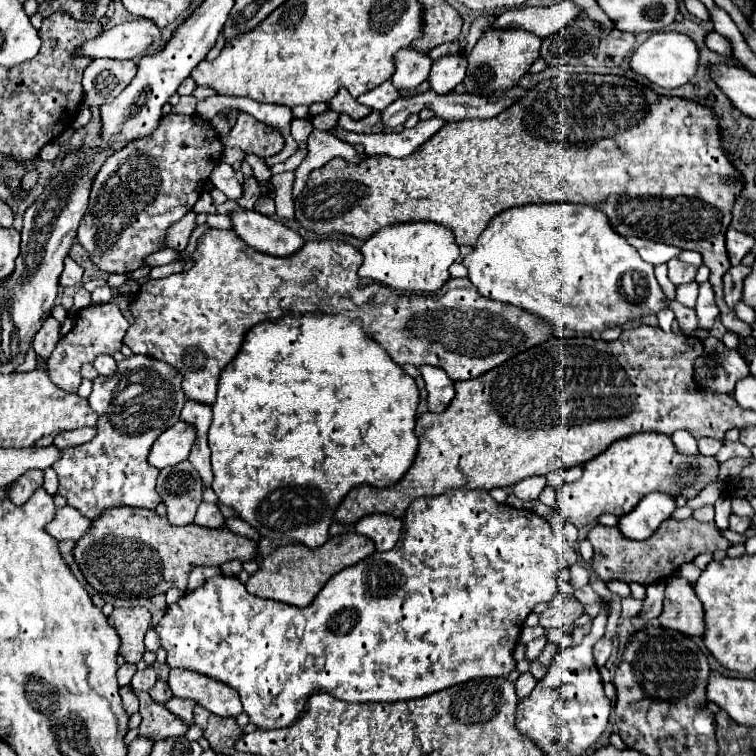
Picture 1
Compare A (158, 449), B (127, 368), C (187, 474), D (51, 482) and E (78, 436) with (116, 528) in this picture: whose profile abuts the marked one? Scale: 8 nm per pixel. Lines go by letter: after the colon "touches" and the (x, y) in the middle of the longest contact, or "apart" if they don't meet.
A: apart
B: touches (122, 506)
C: touches (177, 525)
D: apart
E: apart

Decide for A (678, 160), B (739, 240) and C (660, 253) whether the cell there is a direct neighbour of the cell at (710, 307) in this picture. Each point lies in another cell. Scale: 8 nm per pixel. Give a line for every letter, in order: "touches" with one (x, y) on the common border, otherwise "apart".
A: touches (714, 298)
B: apart
C: apart

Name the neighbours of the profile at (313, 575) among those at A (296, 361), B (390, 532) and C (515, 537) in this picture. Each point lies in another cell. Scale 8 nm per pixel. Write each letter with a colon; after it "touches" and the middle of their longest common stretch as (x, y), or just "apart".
A: touches (312, 547)
B: touches (365, 537)
C: touches (315, 596)

